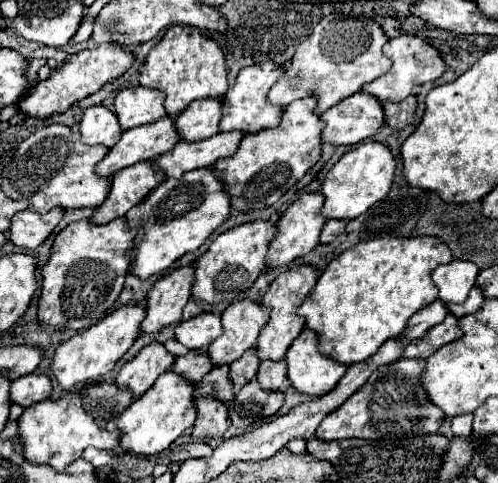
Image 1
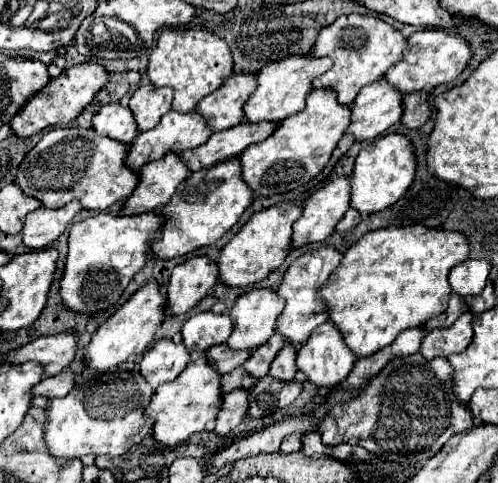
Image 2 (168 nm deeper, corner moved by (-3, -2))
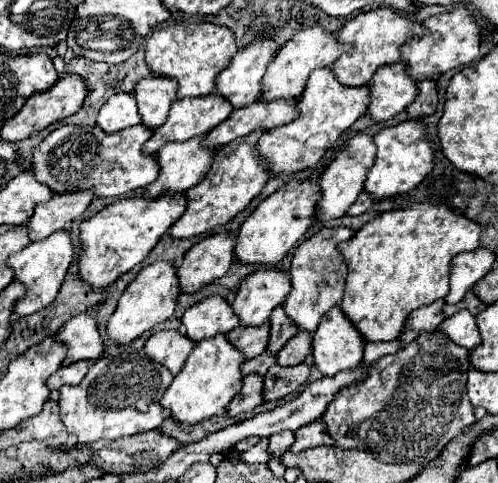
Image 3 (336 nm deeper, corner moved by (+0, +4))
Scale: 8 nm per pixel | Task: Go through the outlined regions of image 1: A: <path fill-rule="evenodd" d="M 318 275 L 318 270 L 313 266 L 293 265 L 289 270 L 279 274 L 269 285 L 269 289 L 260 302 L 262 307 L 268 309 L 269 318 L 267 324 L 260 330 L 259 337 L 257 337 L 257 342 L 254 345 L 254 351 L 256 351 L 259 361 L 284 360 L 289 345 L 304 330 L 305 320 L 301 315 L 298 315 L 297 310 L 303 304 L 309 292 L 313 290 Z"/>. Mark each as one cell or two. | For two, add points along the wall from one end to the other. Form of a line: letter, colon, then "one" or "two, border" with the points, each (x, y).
A: one

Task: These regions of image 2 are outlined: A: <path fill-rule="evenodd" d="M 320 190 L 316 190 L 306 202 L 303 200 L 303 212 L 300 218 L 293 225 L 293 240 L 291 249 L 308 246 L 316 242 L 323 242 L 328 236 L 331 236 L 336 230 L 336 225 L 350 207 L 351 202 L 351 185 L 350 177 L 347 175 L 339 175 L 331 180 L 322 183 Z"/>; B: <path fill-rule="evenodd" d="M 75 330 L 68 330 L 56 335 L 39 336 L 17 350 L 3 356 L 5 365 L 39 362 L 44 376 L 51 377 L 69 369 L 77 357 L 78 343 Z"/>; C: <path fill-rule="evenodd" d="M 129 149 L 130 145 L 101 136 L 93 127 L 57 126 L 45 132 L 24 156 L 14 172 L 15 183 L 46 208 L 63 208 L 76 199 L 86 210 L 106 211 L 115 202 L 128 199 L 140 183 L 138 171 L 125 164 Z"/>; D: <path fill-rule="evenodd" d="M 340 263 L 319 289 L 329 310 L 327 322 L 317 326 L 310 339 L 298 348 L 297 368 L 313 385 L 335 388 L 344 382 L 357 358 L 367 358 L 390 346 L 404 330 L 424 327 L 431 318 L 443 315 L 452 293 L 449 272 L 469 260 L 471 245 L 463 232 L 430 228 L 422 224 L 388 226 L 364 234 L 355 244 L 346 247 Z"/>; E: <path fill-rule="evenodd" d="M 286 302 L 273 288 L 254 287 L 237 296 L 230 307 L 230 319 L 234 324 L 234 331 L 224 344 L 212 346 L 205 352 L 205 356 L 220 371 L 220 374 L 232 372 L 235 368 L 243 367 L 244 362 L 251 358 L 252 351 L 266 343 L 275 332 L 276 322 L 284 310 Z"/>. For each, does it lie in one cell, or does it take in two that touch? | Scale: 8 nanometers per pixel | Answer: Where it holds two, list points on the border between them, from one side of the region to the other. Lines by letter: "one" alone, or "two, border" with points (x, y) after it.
A: one
B: one
C: one
D: two, border (329, 318), (339, 329), (347, 347), (357, 357)
E: two, border (224, 343), (233, 349), (249, 349), (251, 351)

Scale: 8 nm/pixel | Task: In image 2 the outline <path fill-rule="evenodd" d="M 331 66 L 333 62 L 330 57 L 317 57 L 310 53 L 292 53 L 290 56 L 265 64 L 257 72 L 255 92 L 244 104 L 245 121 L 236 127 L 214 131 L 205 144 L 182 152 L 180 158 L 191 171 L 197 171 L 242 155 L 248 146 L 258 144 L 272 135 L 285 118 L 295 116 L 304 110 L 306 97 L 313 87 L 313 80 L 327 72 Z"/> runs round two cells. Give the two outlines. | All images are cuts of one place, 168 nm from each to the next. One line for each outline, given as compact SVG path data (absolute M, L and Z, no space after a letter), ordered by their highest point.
M292 53L290 56L265 64L257 72L255 92L244 104L245 121L282 123L285 118L295 116L304 110L306 97L313 87L313 80L327 72L331 66L333 62L330 57L317 57L310 53Z
M243 121L236 127L214 131L205 144L188 149L179 156L191 171L210 168L220 161L242 155L248 146L262 142L278 126L279 123L271 121Z

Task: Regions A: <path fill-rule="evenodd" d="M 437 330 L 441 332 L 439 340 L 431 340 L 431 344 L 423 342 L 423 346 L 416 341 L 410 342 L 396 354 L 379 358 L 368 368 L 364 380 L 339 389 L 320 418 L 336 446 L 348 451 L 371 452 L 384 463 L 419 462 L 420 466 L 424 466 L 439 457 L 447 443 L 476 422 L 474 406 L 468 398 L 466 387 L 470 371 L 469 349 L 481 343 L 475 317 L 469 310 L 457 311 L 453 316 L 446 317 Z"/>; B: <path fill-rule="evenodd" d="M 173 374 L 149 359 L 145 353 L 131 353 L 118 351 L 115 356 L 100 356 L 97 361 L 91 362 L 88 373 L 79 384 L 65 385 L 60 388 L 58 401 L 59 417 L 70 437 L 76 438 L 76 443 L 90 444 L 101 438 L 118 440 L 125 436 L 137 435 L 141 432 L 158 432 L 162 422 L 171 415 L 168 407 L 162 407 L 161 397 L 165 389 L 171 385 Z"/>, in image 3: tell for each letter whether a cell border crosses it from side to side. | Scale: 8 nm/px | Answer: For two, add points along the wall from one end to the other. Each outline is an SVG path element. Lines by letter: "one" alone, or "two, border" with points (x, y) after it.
A: two, border (441, 333), (450, 341), (468, 349)
B: one

